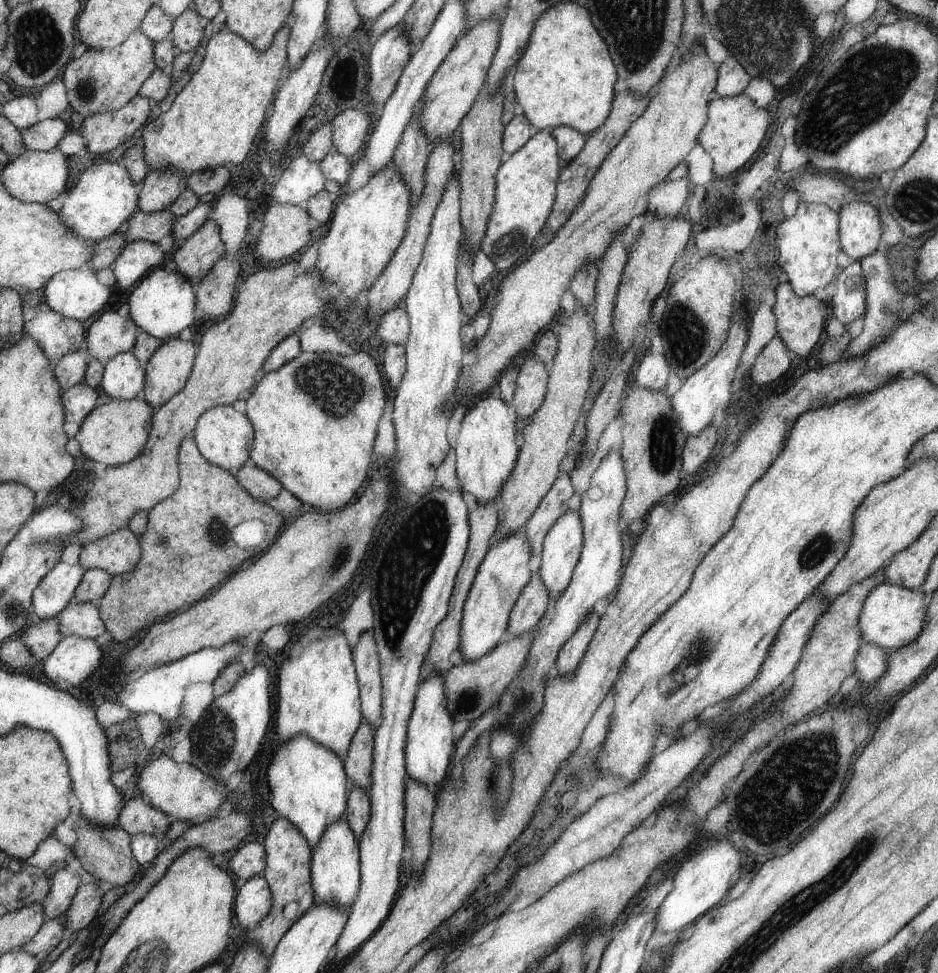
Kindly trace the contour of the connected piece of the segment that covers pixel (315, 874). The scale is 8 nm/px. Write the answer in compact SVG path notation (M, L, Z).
M346 817L327 826L311 856L311 878L316 901L328 901L339 907L350 908L359 896L359 886L362 884L360 858L359 839Z

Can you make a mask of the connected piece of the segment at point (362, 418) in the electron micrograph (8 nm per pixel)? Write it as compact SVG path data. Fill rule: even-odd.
M297 332L280 341L267 358L264 365L266 373L246 398L246 414L255 423L255 444L252 445L251 457L257 467L279 479L284 489L304 504L308 503L310 510L332 512L352 502L368 478L376 426L384 414L386 392L382 390L378 366L368 353L359 350L352 356L306 354L300 348Z

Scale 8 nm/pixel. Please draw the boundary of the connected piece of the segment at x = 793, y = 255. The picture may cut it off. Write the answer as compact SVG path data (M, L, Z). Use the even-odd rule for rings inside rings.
M802 201L796 213L778 225L775 244L777 264L784 272L786 282L801 297L812 294L816 288L824 288L840 272L836 260L842 244L838 242L838 214L832 212L829 206Z

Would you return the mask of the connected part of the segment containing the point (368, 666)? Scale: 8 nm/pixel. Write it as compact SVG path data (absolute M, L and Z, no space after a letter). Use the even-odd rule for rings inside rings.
M371 630L360 635L354 651L363 718L376 730L383 723L383 679L379 646Z

